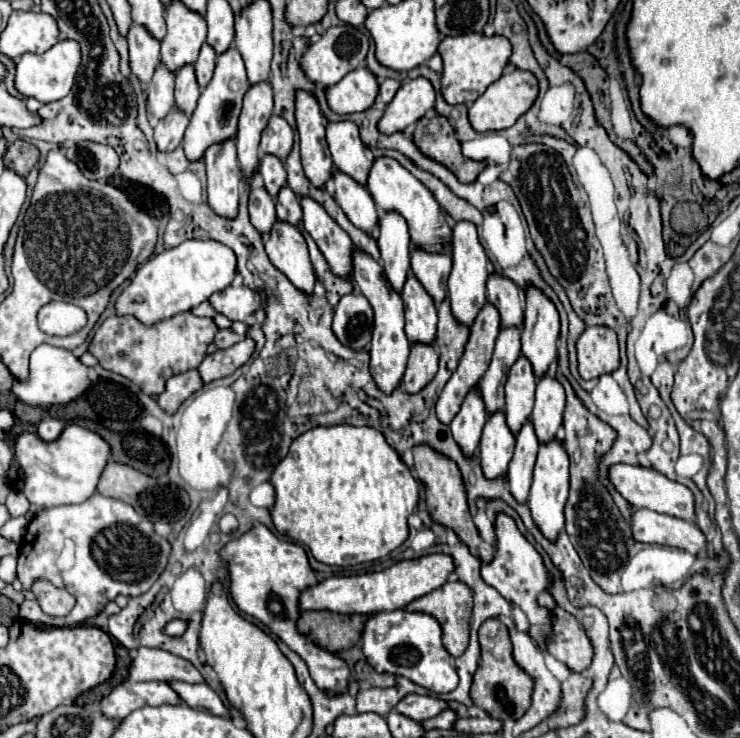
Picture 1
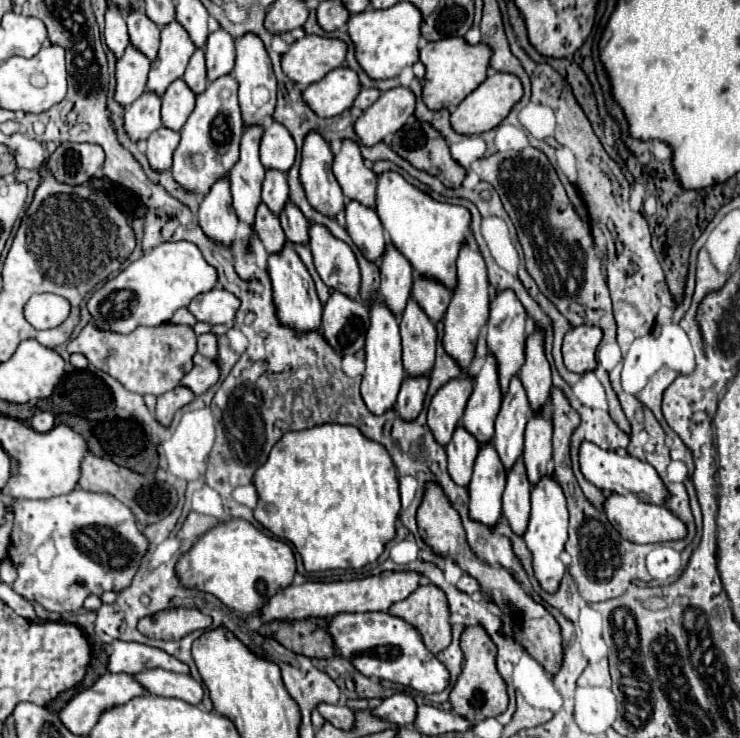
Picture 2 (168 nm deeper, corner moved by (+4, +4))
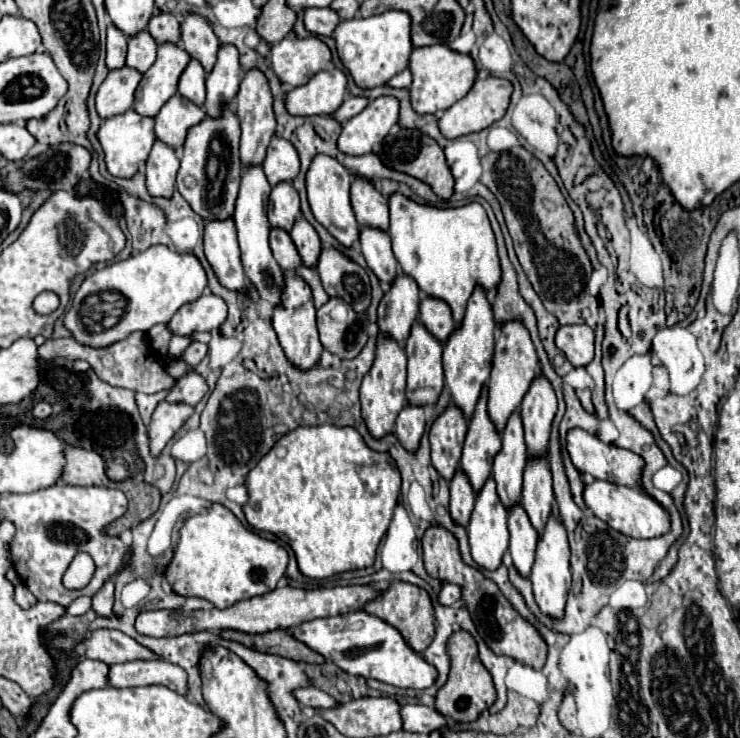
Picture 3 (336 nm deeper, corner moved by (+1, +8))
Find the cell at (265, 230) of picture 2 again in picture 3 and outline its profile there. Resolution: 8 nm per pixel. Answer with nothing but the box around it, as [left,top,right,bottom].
[271,228,301,274]

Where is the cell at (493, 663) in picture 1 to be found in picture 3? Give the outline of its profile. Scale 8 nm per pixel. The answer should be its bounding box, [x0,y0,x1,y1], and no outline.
[435,630,495,722]

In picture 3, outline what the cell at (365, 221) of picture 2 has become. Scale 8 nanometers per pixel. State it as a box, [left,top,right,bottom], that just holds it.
[361,228,399,284]

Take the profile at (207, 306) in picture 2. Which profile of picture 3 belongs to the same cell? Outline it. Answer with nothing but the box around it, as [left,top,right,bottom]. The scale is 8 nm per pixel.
[167,292,225,336]

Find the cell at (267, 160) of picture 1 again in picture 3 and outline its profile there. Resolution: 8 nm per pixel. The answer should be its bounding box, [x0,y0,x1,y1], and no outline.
[269,184,301,232]

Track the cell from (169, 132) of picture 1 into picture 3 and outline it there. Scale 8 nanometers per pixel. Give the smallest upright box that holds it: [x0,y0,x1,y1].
[147,144,179,198]

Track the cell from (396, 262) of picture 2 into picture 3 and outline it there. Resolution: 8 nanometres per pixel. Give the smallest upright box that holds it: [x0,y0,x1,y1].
[379,274,419,344]

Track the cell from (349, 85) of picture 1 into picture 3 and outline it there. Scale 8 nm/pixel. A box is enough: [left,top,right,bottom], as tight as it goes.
[285,68,347,116]

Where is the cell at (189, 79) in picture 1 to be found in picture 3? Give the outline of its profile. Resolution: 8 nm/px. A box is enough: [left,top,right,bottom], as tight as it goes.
[155,94,205,150]

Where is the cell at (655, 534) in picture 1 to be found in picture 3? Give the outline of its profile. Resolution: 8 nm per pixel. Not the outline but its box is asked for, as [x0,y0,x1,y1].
[583,480,669,538]

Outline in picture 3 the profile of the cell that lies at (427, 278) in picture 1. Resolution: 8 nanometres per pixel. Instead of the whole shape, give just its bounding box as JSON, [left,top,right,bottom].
[419,296,455,342]

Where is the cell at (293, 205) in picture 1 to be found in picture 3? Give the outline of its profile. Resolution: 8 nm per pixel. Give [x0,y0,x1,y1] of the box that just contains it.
[289,216,321,268]

